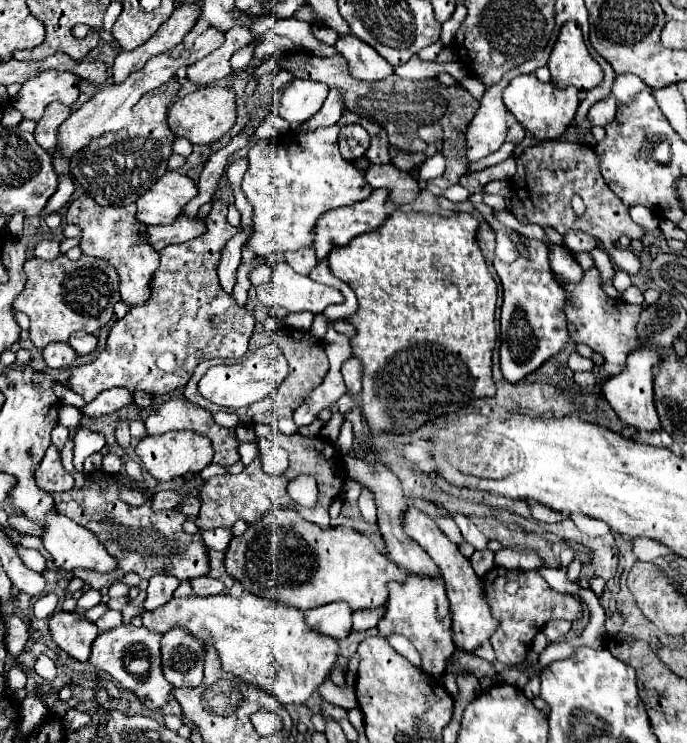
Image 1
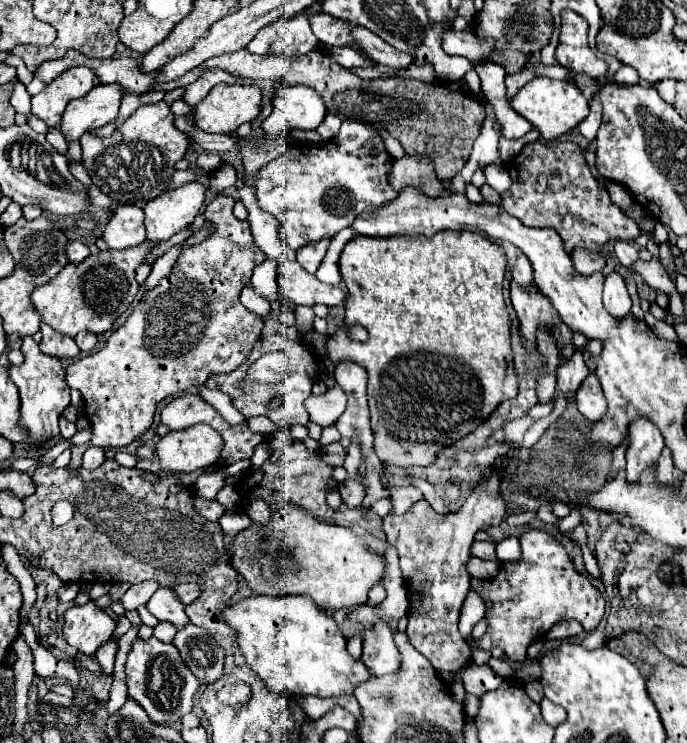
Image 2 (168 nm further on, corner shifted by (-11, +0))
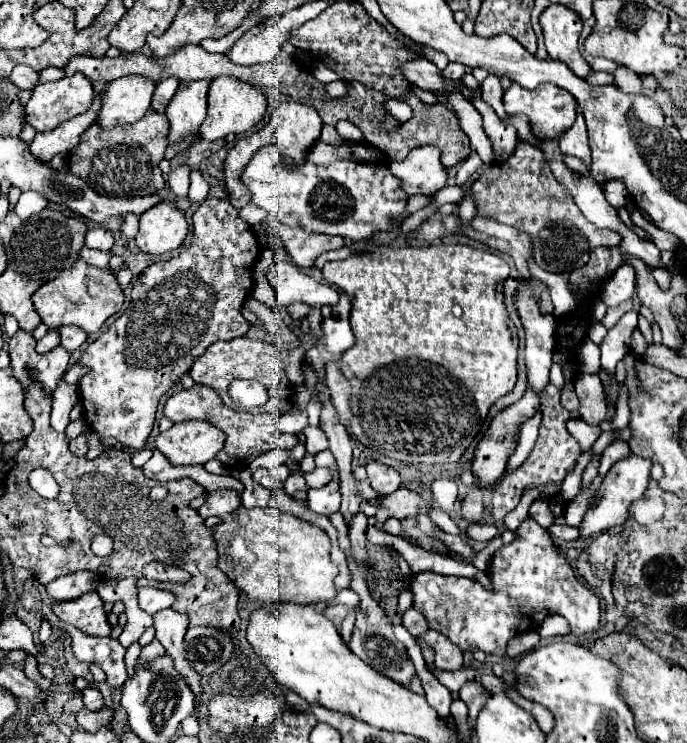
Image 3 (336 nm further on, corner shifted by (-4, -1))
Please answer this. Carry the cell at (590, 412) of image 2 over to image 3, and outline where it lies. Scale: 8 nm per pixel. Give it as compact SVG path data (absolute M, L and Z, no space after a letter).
M578 375L578 379L574 381L574 389L580 399L580 419L584 419L590 425L600 425L608 413L606 395L600 383L600 377Z

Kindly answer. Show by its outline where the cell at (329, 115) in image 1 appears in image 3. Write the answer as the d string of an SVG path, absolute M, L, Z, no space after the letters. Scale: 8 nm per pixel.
M324 125L324 127L322 127L320 139L322 139L324 143L328 143L328 145L340 145L340 143L344 143L344 139L338 135L336 127L332 127L332 125Z

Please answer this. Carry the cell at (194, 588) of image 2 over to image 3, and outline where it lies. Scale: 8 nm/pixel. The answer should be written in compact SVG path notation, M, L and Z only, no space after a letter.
M144 587L138 591L138 601L140 601L140 607L146 611L146 613L156 613L160 609L166 609L166 607L172 607L174 601L176 601L176 595L172 591L162 591L162 589L154 589L154 587Z

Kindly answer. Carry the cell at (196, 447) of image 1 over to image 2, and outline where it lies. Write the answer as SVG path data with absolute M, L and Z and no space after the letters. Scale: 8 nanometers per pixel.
M195 424L185 430L169 432L157 444L161 470L165 472L193 472L213 466L223 450L223 438L207 424Z

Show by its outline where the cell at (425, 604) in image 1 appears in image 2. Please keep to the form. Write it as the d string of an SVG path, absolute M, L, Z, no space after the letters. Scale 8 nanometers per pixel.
M493 470L453 514L437 514L425 500L419 500L405 514L383 518L383 532L387 542L397 548L403 580L409 588L409 642L435 670L461 670L471 660L471 648L459 634L457 622L471 582L467 560L471 558L473 536L483 526L499 526L505 518L505 500L499 494L499 484L501 474Z

